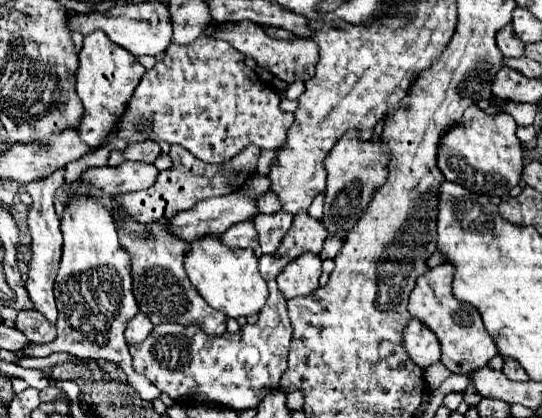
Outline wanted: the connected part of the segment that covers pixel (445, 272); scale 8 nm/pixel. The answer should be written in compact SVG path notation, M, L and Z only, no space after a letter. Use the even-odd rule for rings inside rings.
M440 264L428 272L424 272L418 280L416 286L410 294L408 302L408 312L416 320L424 322L440 340L442 346L442 364L454 372L454 374L470 374L476 368L482 368L488 364L492 356L498 354L496 344L488 336L486 328L482 326L480 314L470 306L470 304L460 304L456 302L452 294L452 266L450 264Z

